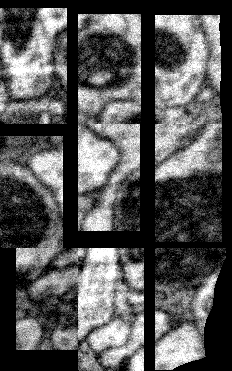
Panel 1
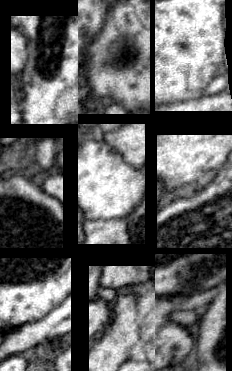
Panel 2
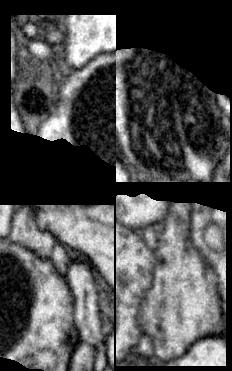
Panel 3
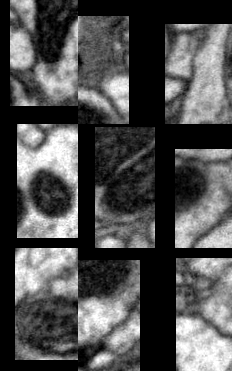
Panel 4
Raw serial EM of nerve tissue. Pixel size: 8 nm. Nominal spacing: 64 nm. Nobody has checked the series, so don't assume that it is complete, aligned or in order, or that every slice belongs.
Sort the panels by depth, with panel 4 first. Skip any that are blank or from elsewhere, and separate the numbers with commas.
4, 1, 3, 2

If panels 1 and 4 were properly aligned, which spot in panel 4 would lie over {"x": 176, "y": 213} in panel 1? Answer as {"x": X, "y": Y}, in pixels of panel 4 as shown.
{"x": 137, "y": 142}

